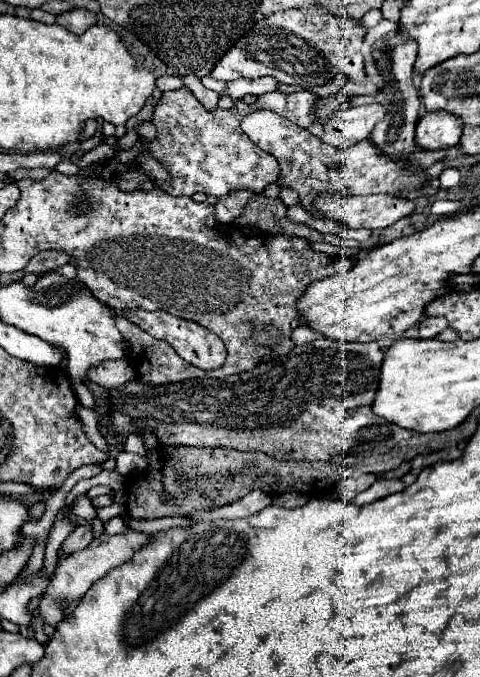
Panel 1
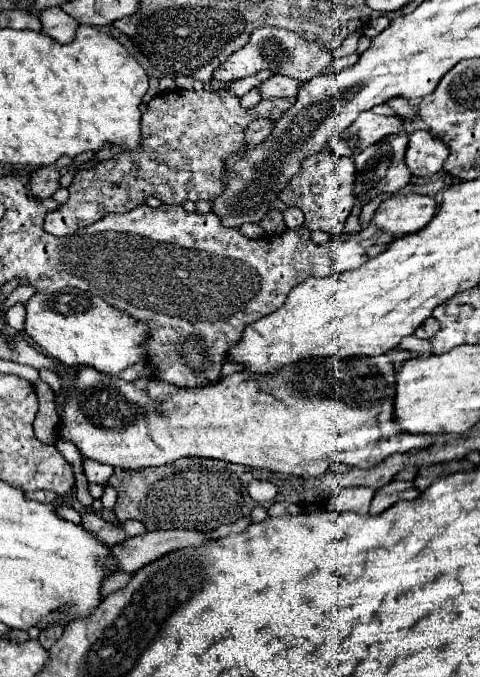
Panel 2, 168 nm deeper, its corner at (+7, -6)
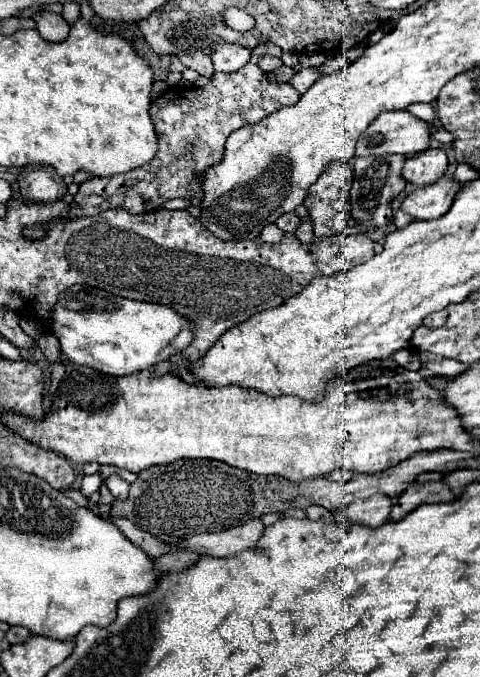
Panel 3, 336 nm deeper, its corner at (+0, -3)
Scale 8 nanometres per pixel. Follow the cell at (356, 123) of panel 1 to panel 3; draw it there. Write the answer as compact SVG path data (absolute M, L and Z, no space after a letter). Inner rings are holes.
M383 112L377 116L375 122L363 132L357 142L355 156L383 156L383 154L401 154L405 158L417 156L431 144L431 124L415 118L409 112Z

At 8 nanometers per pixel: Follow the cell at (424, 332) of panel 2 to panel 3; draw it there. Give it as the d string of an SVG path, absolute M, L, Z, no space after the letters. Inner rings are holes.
M441 310L441 312L429 314L429 316L423 320L423 326L429 326L429 328L439 328L439 326L445 326L445 320L447 320L447 310Z

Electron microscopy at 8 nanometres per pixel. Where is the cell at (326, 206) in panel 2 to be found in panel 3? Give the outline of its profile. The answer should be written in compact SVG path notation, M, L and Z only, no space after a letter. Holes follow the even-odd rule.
M333 162L319 176L319 180L313 186L309 186L309 194L303 202L303 206L309 210L309 216L313 222L313 232L317 238L335 236L345 230L347 220L351 216L351 202L349 202L351 182L353 182L353 166L345 164L345 162Z

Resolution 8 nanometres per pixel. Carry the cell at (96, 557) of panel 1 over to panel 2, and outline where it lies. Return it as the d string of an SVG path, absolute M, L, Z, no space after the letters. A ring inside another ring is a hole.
M158 529L156 533L148 531L144 535L128 537L126 541L110 547L110 557L114 559L112 573L136 573L156 557L188 545L200 545L204 541L206 537L194 529Z

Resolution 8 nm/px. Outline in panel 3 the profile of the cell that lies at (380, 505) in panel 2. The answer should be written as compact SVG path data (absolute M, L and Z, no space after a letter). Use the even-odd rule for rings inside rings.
M429 482L429 484L413 484L407 492L401 494L401 498L395 500L391 510L391 520L403 520L413 508L419 504L439 504L439 502L453 502L455 496L451 494L449 486L445 482Z

